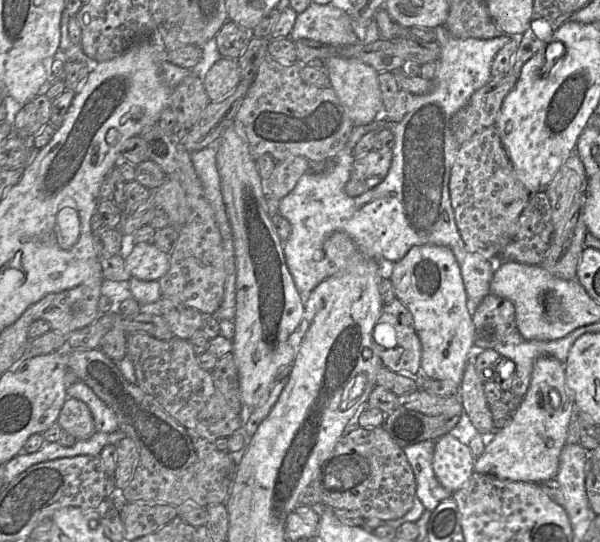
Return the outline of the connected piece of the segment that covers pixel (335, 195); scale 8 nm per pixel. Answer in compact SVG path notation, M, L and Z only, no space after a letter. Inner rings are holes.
M445 26L435 28L435 41L441 49L438 71L434 77L433 89L424 95L415 95L413 108L399 123L390 122L383 115L367 125L354 125L345 148L334 158L325 162L325 169L320 172L309 171L297 182L295 188L280 200L278 213L291 225L291 235L284 243L284 254L287 267L294 283L304 299L324 280L330 277L330 262L325 257L323 245L336 231L347 233L367 256L380 262L394 264L402 259L414 246L440 245L452 250L460 267L463 283L468 298L474 299L475 311L481 301L490 294L490 283L496 265L495 259L485 259L471 252L465 245L458 230L449 194L449 178L460 146L454 138L450 121L453 115L467 104L475 91L491 79L491 65L498 51L505 46L511 36L502 34L491 39L453 37ZM392 129L395 145L393 159L386 178L371 190L357 197L350 197L345 186L351 178L354 161L353 150L357 142L369 131Z

